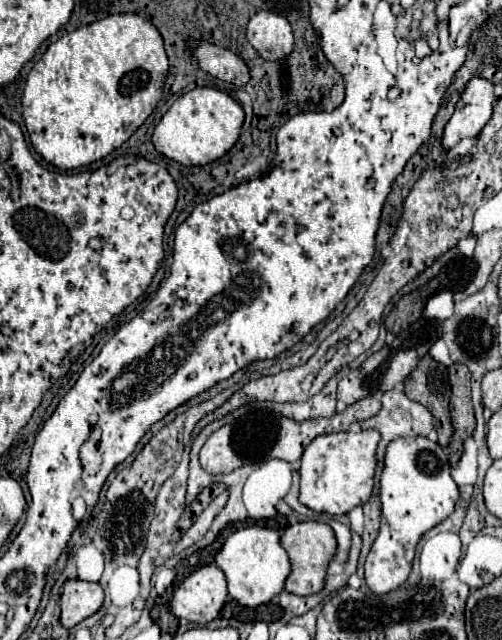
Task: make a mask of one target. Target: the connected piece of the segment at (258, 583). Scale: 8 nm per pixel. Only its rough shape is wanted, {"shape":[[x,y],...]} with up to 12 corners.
{"shape":[[235,530],[215,556],[229,594],[249,608],[285,588],[281,531]]}

